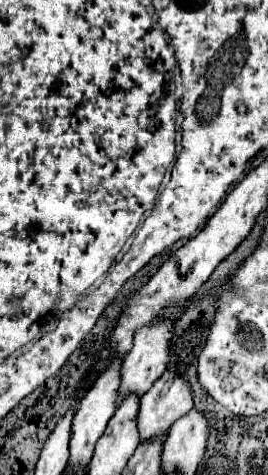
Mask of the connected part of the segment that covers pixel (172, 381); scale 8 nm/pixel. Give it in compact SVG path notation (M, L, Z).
M165 372L141 398L137 414L139 440L149 442L165 436L167 430L193 408L191 388L183 378Z

